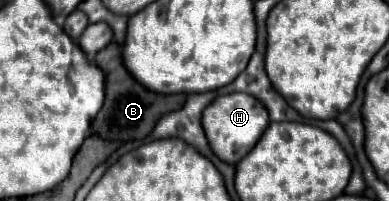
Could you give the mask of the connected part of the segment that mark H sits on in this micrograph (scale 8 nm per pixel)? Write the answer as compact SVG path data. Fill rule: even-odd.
M230 93L216 97L202 113L202 129L206 133L210 149L220 161L232 165L238 163L256 145L256 139L260 139L268 123L270 121L268 121L268 113L264 111L264 105L256 103L252 95L244 95L244 93Z

